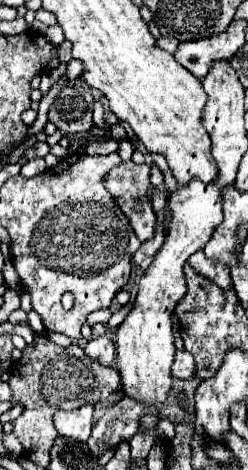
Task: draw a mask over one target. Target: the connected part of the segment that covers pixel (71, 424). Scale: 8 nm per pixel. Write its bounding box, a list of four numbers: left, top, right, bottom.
[53,404,93,442]

